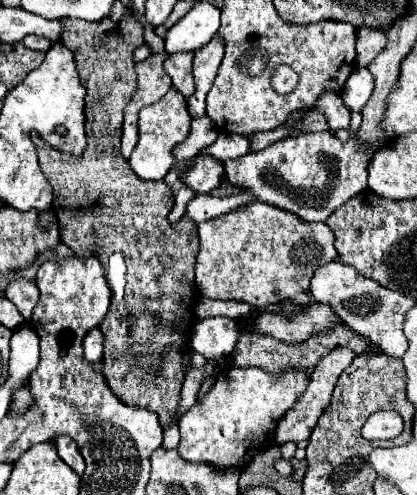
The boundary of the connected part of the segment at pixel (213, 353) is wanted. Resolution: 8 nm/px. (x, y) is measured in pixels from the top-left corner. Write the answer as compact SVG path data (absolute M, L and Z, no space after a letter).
M206 318L200 320L192 334L192 348L206 356L208 360L216 360L228 356L238 340L238 320L232 318Z

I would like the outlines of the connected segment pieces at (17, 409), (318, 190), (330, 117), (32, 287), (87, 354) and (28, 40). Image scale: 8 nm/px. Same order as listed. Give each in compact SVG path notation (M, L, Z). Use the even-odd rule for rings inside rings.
M28 382L21 386L16 393L12 396L12 400L10 402L10 412L12 414L20 414L20 412L24 412L28 406L30 406L30 402L32 402L32 396L30 396L30 392L28 392Z
M324 130L324 132L302 134L296 138L284 138L260 152L250 152L238 160L226 160L224 170L226 180L230 184L236 184L238 188L250 192L260 202L288 210L306 222L324 222L338 206L342 206L352 196L366 190L368 156L360 152L360 140L356 140L356 136L350 136L346 142L342 142L330 130Z
M324 92L324 96L316 100L316 110L324 112L330 130L350 128L350 110L344 106L340 92Z
M16 278L8 284L4 296L18 308L18 312L24 316L26 322L30 322L32 312L38 304L38 288L34 282L24 280L24 278Z
M98 328L90 330L84 338L84 360L90 364L98 364L102 360L102 334Z
M34 34L26 36L22 42L24 42L24 46L28 46L28 48L32 48L32 50L44 50L44 52L52 46L46 38L42 38L42 36L34 36Z

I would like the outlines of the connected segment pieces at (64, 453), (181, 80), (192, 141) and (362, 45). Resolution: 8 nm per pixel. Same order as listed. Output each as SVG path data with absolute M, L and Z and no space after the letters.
M56 436L54 442L56 442L56 446L58 446L58 456L60 456L78 476L82 476L82 474L84 474L84 458L80 456L76 442L74 442L70 436Z
M168 54L164 60L164 70L172 78L172 84L184 94L194 92L194 78L192 78L192 54Z
M208 116L198 118L198 120L192 120L192 126L190 126L188 136L180 144L176 144L172 148L172 154L174 154L174 158L178 162L190 160L192 156L196 156L196 152L200 148L210 146L216 138L218 138L218 130L212 124L212 120L208 120Z
M358 30L358 40L356 40L356 52L358 52L358 66L368 66L368 62L384 48L386 34L384 32L368 32L368 30Z

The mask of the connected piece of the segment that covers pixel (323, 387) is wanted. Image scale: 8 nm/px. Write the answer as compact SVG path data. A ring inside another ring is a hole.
M334 348L328 356L324 356L320 360L320 364L316 366L316 370L314 370L314 374L310 378L310 384L308 384L306 392L280 418L280 424L276 426L276 442L278 444L284 444L284 442L302 442L302 440L308 440L310 438L314 426L318 424L318 418L324 414L324 408L328 408L328 402L332 398L332 392L334 392L334 386L336 386L338 376L350 366L352 358L354 358L354 352L352 350L348 350L348 348Z

